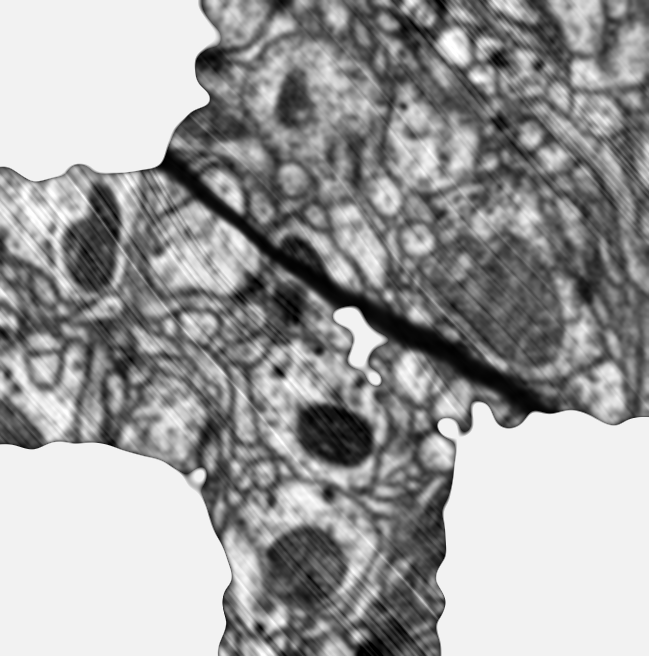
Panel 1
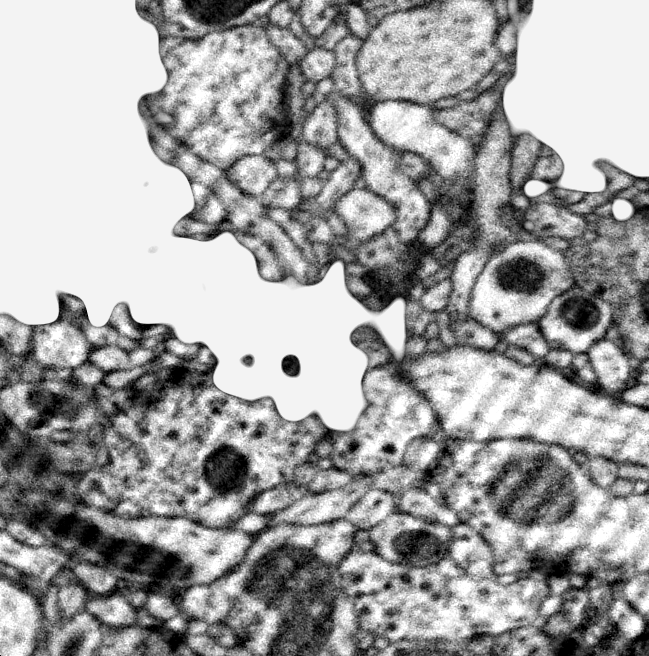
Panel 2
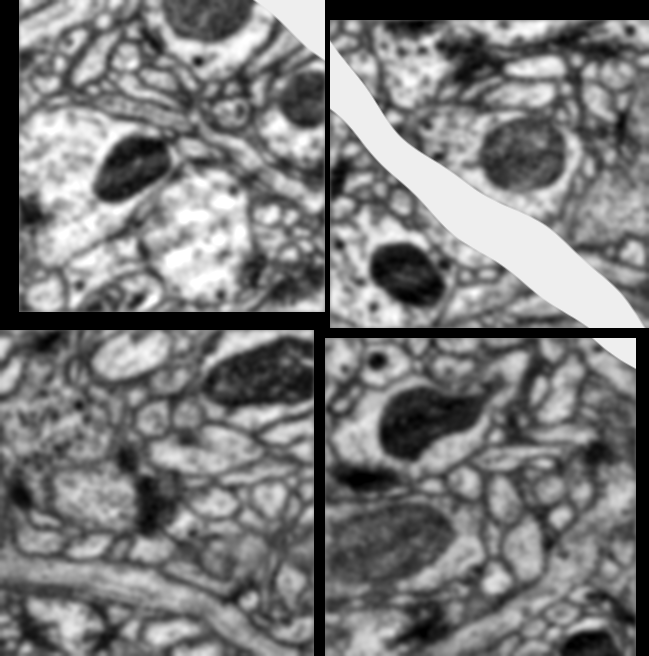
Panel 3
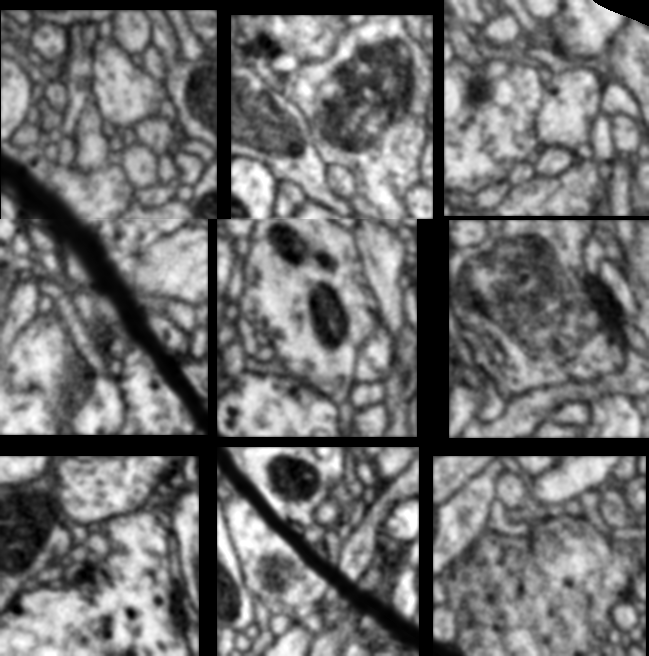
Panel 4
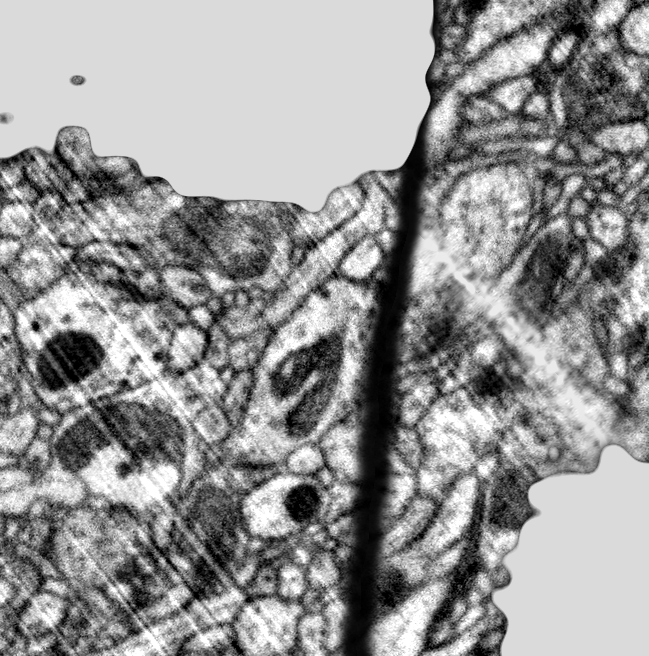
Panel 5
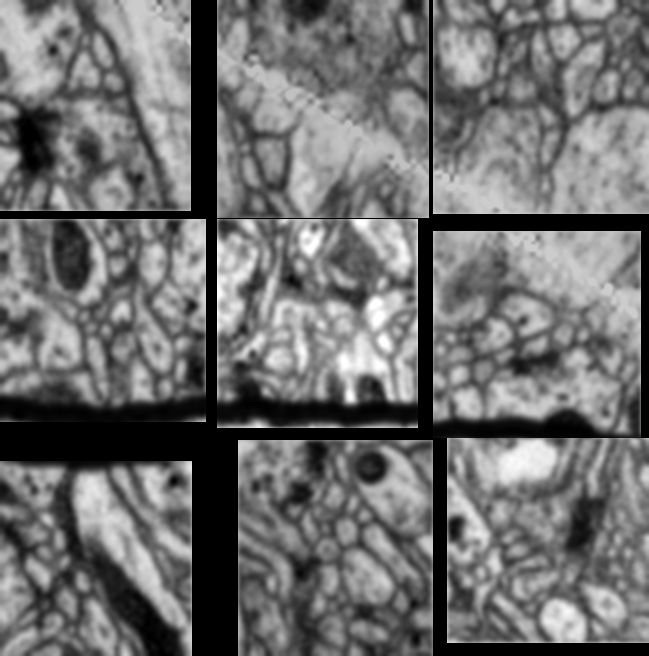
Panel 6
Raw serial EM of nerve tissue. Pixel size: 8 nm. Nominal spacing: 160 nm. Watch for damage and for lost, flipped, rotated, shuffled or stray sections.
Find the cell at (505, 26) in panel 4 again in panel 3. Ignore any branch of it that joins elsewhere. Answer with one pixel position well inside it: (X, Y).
(163, 635)

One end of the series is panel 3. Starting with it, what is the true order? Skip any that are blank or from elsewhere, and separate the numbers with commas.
3, 1, 4, 5, 6, 2

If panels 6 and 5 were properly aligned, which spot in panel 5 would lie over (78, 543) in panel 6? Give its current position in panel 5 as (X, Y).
(458, 606)

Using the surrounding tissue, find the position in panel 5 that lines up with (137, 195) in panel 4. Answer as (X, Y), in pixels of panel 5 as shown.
(335, 572)

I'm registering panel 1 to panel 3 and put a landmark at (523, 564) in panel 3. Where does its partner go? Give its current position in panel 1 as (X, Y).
(618, 393)

